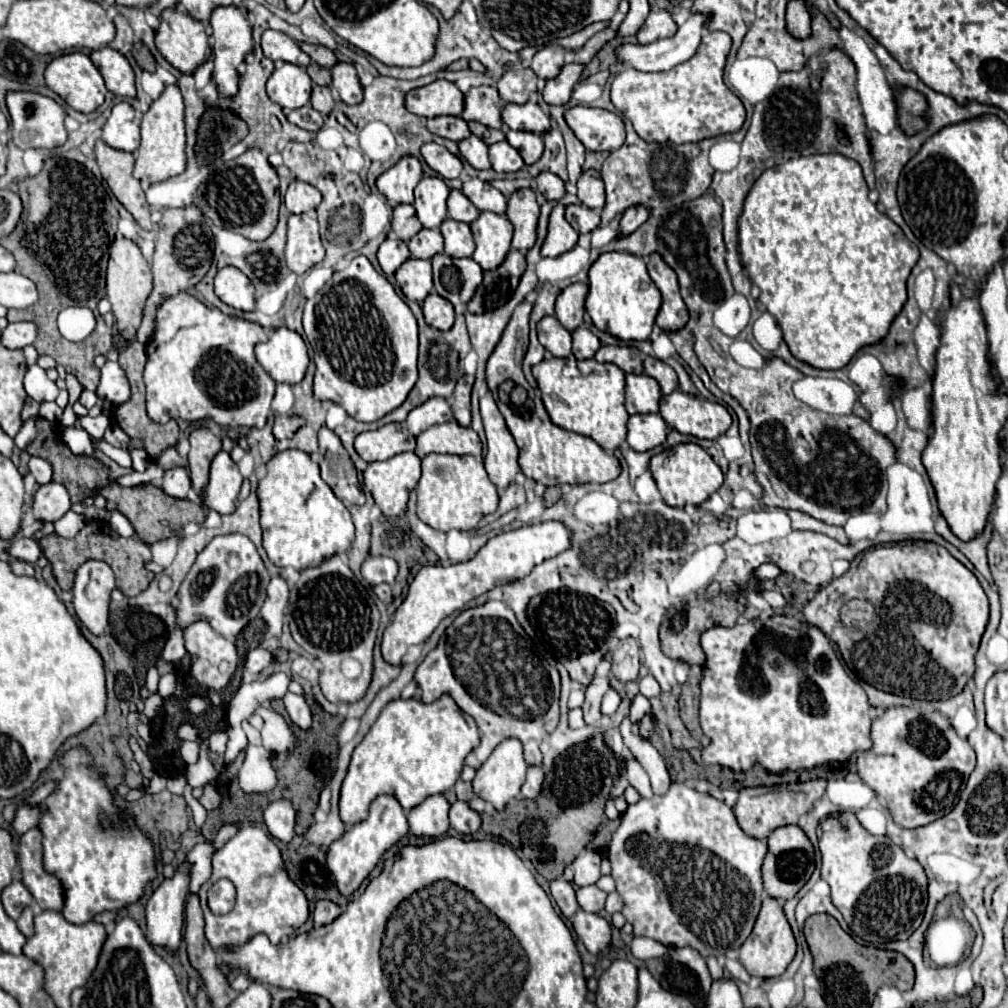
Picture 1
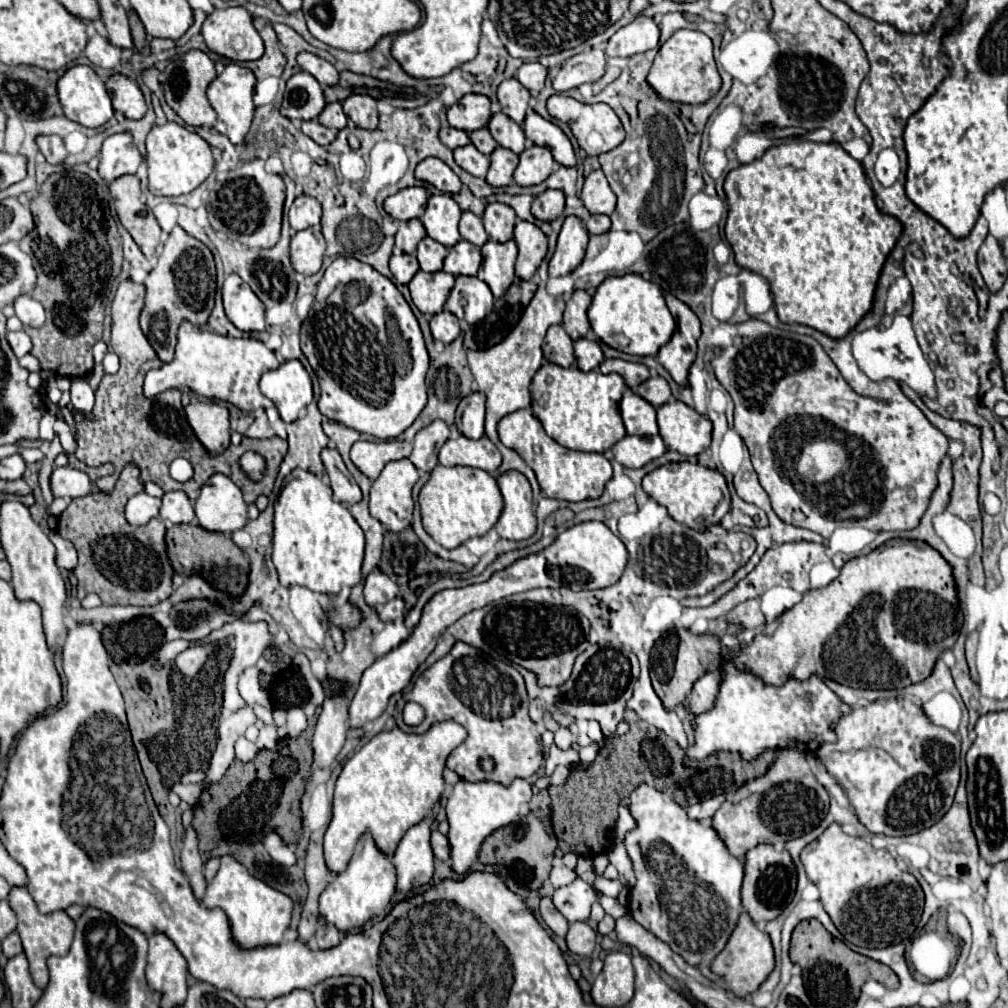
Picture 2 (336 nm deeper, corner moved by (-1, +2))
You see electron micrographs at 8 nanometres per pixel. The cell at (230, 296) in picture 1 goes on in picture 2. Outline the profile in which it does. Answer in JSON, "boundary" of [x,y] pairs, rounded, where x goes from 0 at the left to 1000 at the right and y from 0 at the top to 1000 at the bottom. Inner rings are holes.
{"boundary":[[[228,272],[220,284],[222,308],[226,317],[240,329],[260,329],[264,327],[262,302],[258,296],[242,282],[236,272]]]}

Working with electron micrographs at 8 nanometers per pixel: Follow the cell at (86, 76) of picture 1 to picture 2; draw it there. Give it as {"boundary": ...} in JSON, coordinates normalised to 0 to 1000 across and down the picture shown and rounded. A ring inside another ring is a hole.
{"boundary":[[[73,65],[58,79],[63,115],[85,127],[97,127],[113,115],[103,81],[89,65]]]}

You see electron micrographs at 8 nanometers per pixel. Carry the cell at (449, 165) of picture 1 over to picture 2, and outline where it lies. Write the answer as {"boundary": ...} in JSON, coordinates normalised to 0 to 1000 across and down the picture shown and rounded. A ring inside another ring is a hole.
{"boundary":[[[433,157],[419,159],[413,165],[413,177],[429,183],[431,187],[435,187],[440,192],[454,192],[458,187],[456,177],[438,159],[433,159]]]}

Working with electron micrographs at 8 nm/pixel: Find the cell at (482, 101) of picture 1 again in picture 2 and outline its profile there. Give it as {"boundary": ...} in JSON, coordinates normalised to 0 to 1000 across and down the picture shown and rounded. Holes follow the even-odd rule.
{"boundary":[[[498,111],[488,115],[488,119],[484,121],[484,129],[498,147],[508,149],[510,153],[516,153],[522,147],[522,135],[518,127],[514,123],[508,123],[508,119],[504,119],[504,115],[500,115]]]}

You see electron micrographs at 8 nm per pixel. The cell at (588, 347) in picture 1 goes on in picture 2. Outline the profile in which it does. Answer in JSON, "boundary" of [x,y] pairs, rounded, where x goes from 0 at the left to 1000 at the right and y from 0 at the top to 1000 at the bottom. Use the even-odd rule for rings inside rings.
{"boundary":[[[575,335],[569,339],[569,351],[571,351],[573,365],[577,369],[591,367],[595,363],[595,359],[599,357],[599,351],[597,351],[593,339],[587,339],[583,335]]]}

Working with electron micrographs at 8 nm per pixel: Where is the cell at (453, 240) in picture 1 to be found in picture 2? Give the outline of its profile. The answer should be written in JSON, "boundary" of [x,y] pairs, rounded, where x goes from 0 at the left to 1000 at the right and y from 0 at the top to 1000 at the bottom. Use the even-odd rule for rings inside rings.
{"boundary":[[[456,238],[452,244],[446,246],[440,258],[440,270],[448,274],[472,274],[476,262],[478,262],[476,246],[462,238]]]}

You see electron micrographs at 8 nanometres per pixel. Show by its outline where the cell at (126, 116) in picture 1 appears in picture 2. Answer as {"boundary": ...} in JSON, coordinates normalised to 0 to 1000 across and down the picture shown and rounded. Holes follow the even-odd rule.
{"boundary":[[[125,131],[113,133],[105,137],[101,143],[97,173],[109,183],[111,179],[123,173],[135,173],[139,161],[141,161],[141,155],[133,145],[131,135]]]}

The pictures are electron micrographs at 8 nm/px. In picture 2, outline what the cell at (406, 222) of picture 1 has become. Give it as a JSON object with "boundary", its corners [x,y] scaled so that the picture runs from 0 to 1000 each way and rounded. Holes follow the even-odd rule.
{"boundary":[[[417,218],[397,220],[395,230],[393,230],[393,246],[397,246],[403,252],[409,252],[413,250],[413,244],[419,236],[423,236],[423,228]]]}

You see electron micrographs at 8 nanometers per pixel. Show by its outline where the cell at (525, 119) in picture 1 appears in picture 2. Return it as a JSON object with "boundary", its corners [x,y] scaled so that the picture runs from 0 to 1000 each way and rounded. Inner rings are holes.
{"boundary":[[[528,107],[524,109],[524,115],[520,119],[520,133],[528,143],[544,147],[554,163],[571,165],[569,147],[567,147],[563,135],[546,119],[532,115],[532,111],[528,111]]]}

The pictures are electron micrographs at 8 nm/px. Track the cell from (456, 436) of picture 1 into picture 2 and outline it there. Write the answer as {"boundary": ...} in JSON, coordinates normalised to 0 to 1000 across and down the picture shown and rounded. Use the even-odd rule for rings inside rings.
{"boundary":[[[462,433],[442,437],[437,444],[435,456],[438,462],[468,462],[486,470],[490,470],[498,460],[498,452],[484,433],[478,433],[476,437],[464,437]]]}

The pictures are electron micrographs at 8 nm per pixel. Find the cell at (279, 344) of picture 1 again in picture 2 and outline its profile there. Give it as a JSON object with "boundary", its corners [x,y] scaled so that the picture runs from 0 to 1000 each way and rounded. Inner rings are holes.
{"boundary":[[[296,357],[282,359],[276,367],[264,369],[258,377],[258,387],[272,399],[282,419],[298,415],[310,399],[310,377]]]}

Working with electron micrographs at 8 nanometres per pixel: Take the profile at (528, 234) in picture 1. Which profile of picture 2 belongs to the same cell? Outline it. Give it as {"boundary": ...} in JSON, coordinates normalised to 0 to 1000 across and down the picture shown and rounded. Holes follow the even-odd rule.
{"boundary":[[[514,218],[510,226],[510,238],[514,242],[512,274],[526,278],[542,254],[542,234],[534,224]]]}

